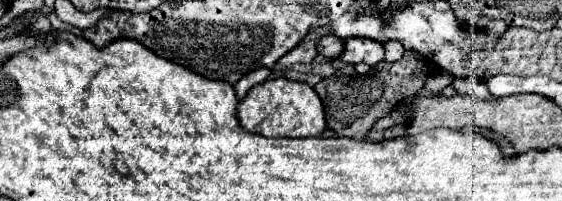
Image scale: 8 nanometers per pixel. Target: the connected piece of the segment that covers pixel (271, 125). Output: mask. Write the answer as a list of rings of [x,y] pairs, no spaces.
[[[285,78],[265,80],[263,84],[251,88],[249,94],[237,106],[237,120],[245,130],[269,138],[309,138],[321,136],[325,130],[323,104],[317,92],[303,82],[293,82]]]

